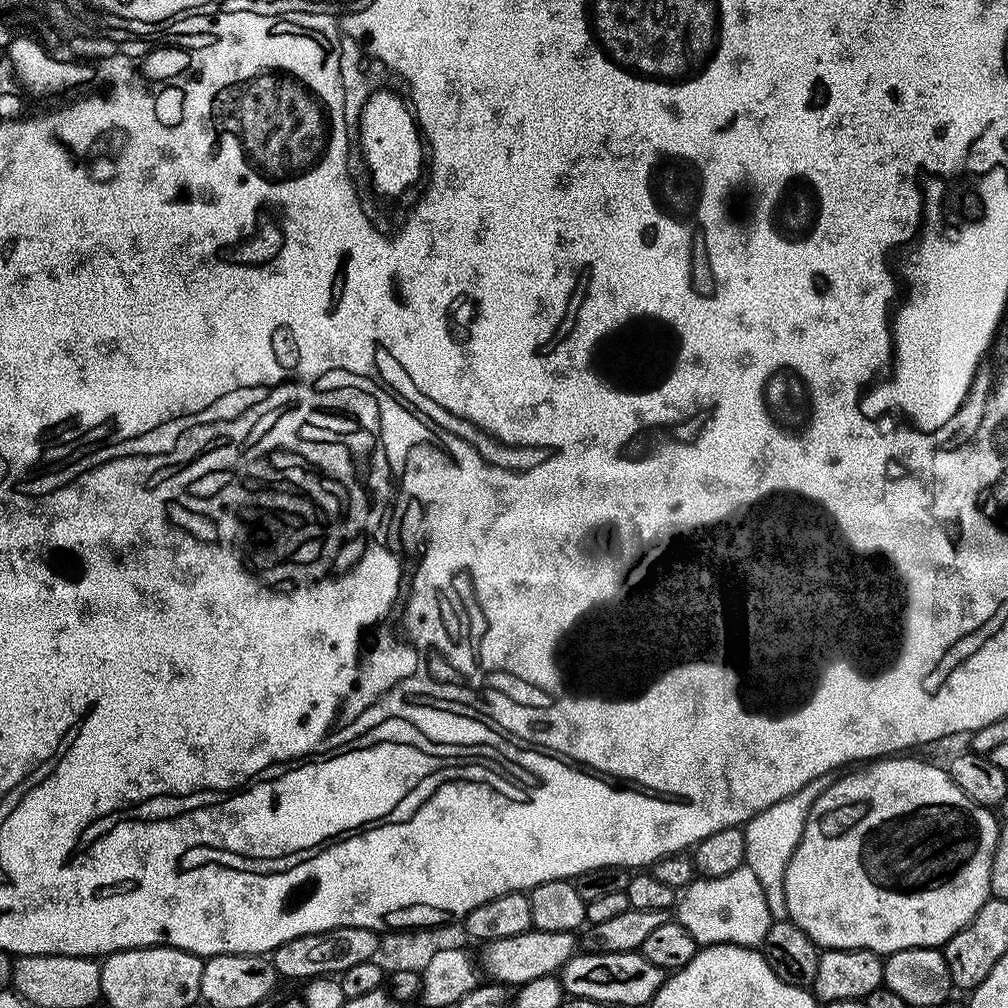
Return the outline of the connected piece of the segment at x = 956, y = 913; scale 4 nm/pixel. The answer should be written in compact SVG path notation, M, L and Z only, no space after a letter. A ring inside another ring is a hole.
M880 758L869 763L861 772L852 772L841 780L833 779L827 790L814 802L810 814L806 818L804 833L800 845L794 850L790 862L786 866L786 906L788 919L797 924L808 937L821 949L830 948L865 948L871 952L891 954L898 950L911 948L940 948L962 926L982 910L982 906L992 896L990 886L990 866L994 858L994 850L998 842L1000 824L989 809L978 806L949 778L947 771L936 764L927 764L924 760L900 760L904 758Z

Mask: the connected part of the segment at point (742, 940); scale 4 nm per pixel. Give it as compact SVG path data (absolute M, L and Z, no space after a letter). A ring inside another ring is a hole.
M747 866L722 874L722 878L696 878L679 893L674 908L675 919L695 938L697 945L743 944L763 945L766 930L772 925L772 915L766 906L762 886Z

